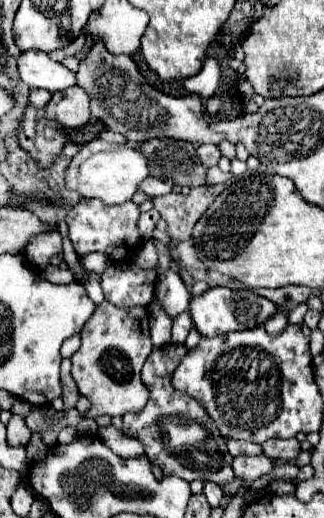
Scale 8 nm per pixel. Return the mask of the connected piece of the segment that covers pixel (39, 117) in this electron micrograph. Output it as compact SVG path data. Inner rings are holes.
M28 106L18 126L18 144L36 160L40 168L50 168L54 158L60 156L68 144L68 136L58 122L46 118L44 108Z

